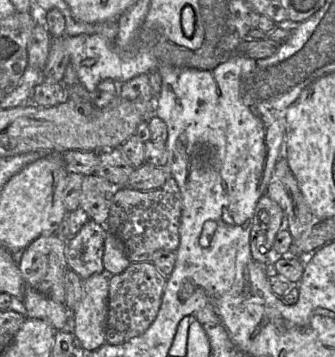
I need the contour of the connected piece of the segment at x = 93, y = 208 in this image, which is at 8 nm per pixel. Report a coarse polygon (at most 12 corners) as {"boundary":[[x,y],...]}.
{"boundary":[[96,174],[85,175],[80,207],[105,225],[118,188]]}

